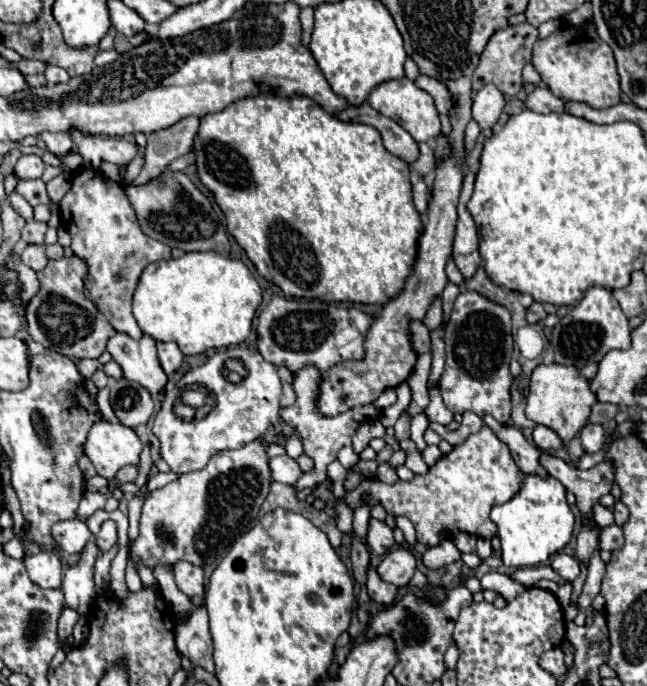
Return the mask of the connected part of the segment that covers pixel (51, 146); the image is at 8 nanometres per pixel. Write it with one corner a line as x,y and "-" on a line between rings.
46,131
40,137
44,139
46,149
50,153
54,153
56,157
66,157
72,151
72,147
74,147
74,143
72,143
68,133
50,133
50,131

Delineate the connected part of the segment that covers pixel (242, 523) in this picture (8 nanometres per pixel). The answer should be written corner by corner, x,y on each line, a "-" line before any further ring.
254,439
242,449
222,451
210,459
208,467
184,473
176,481
146,495
140,533
130,543
134,567
144,565
156,569
158,565
166,565
172,571
178,561
202,567
224,557
234,537
240,537
250,527
268,497
272,483
270,457
266,455
268,445
268,441

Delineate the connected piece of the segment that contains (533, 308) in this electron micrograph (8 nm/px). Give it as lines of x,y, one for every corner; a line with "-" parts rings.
532,303
532,305
528,307
528,315
526,315
526,319
528,319
528,323
538,323
538,321
546,319
546,311
544,311
544,307
542,307
540,303

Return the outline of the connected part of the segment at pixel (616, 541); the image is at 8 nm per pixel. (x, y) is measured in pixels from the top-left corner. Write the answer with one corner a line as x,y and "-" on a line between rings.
610,525
600,531
600,549
616,551
620,549
620,545
624,545
624,535
618,525

